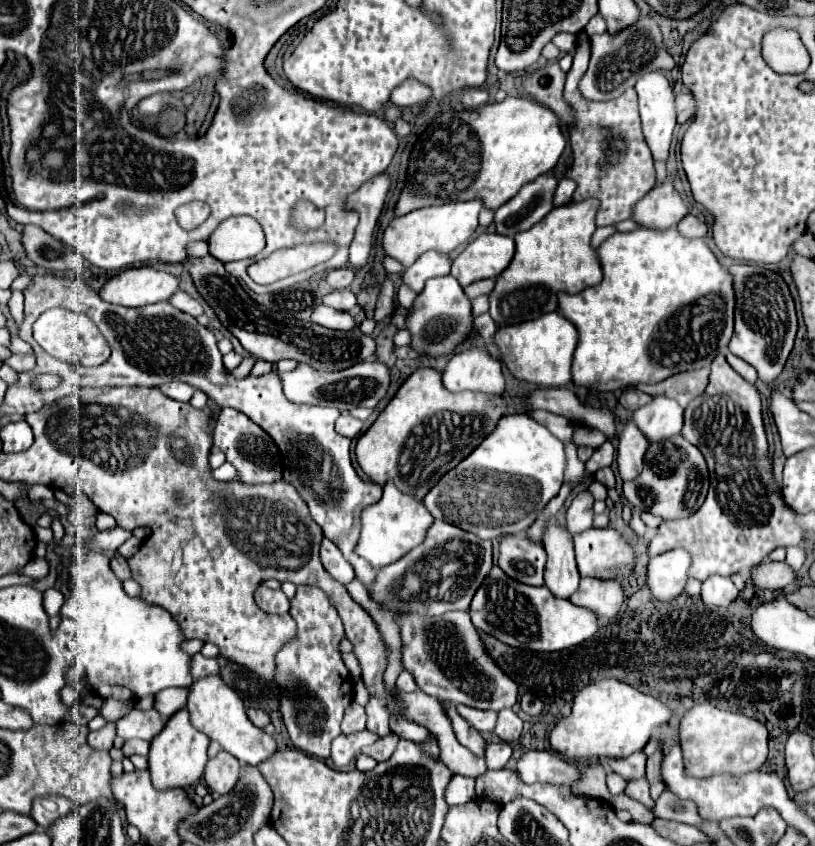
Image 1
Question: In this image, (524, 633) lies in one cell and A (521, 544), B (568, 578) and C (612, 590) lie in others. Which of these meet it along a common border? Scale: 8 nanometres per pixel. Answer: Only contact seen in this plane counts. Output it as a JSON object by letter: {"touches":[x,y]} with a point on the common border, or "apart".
{"A":{"touches":[518,580]},"B":{"touches":[554,594]},"C":{"touches":[586,608]}}

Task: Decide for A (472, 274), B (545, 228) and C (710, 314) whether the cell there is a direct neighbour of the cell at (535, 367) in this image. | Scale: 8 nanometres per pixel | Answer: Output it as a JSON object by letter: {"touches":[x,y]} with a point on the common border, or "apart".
{"A":"apart","B":{"touches":[527,320]},"C":{"touches":[575,345]}}

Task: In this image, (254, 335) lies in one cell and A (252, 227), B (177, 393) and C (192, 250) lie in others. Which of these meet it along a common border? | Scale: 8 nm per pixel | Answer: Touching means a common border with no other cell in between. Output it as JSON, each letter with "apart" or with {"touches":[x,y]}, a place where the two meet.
{"A":{"touches":[216,258]},"B":"apart","C":{"touches":[197,257]}}

